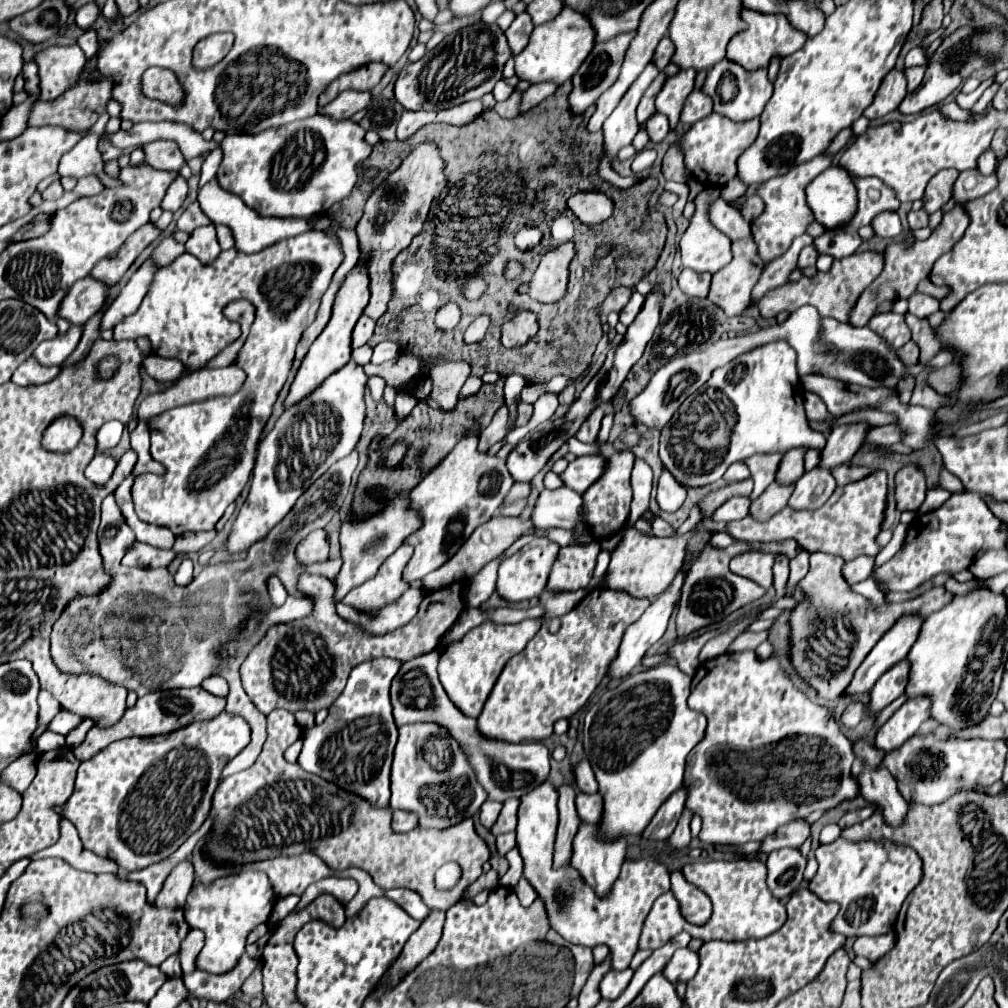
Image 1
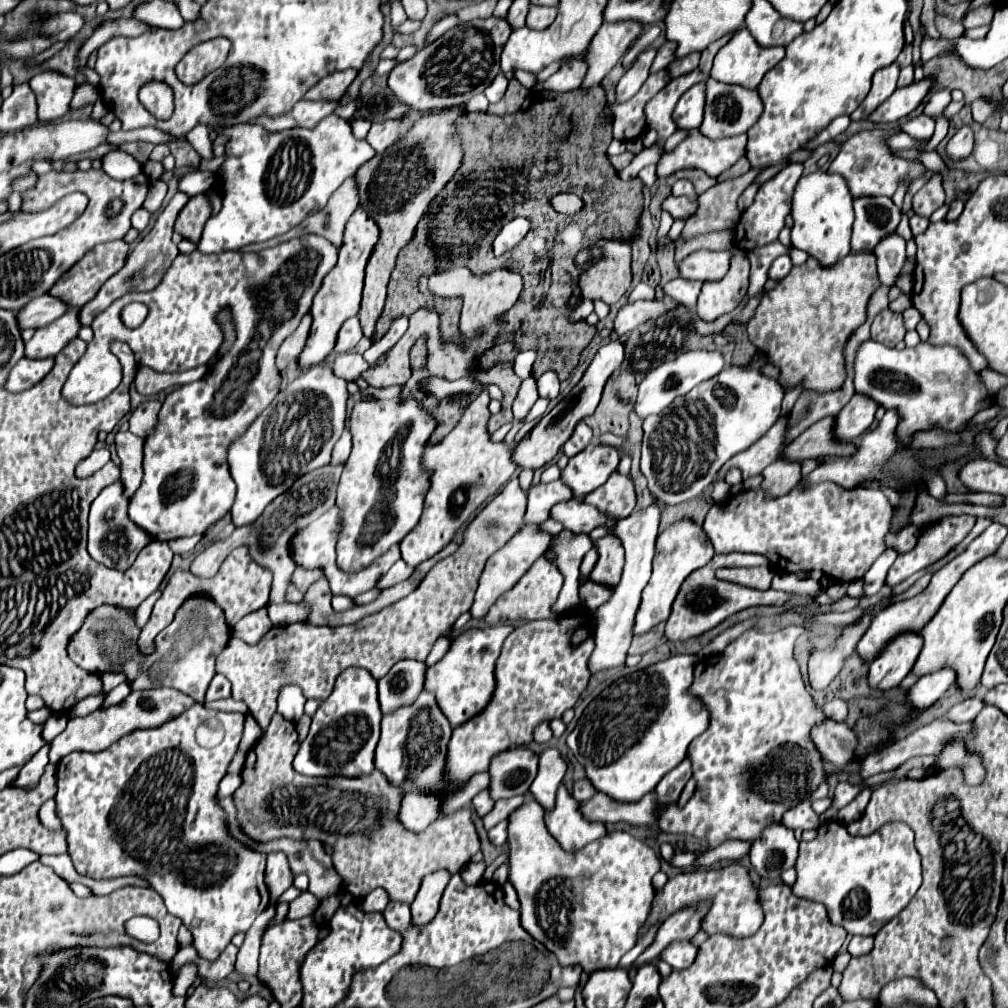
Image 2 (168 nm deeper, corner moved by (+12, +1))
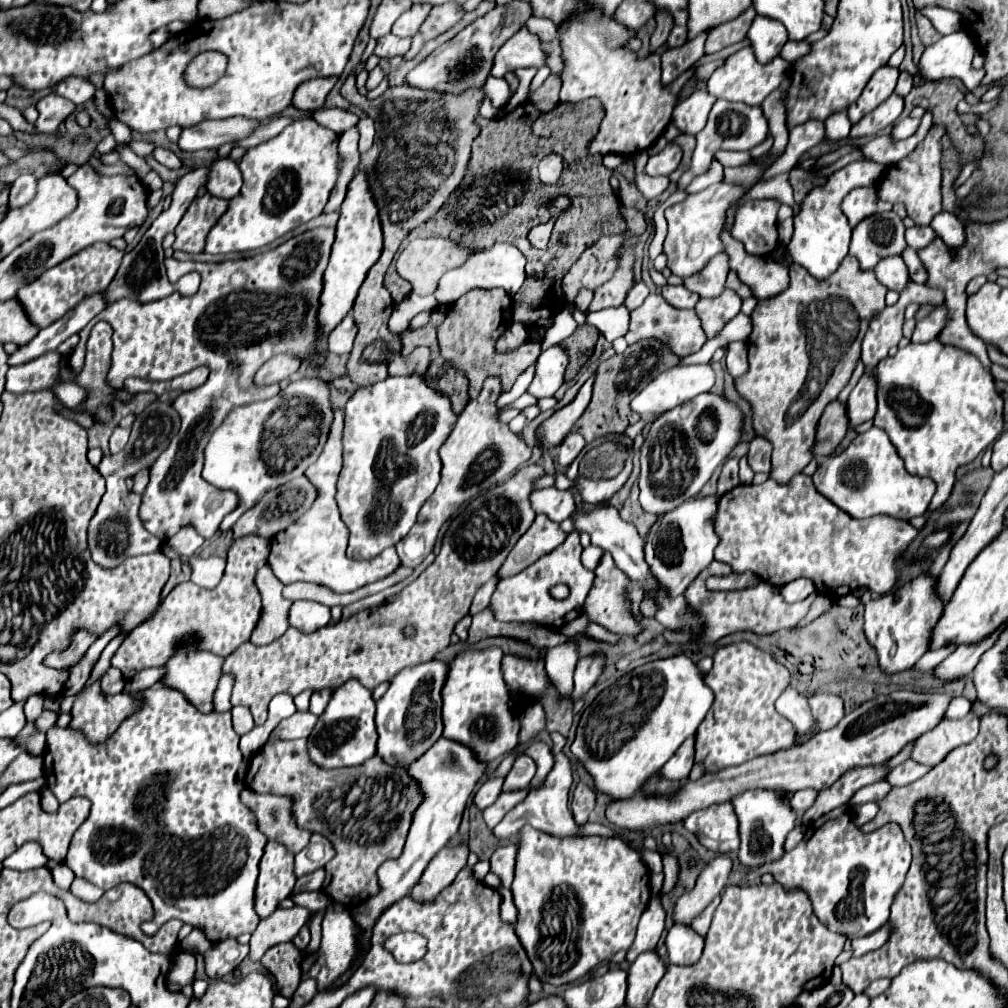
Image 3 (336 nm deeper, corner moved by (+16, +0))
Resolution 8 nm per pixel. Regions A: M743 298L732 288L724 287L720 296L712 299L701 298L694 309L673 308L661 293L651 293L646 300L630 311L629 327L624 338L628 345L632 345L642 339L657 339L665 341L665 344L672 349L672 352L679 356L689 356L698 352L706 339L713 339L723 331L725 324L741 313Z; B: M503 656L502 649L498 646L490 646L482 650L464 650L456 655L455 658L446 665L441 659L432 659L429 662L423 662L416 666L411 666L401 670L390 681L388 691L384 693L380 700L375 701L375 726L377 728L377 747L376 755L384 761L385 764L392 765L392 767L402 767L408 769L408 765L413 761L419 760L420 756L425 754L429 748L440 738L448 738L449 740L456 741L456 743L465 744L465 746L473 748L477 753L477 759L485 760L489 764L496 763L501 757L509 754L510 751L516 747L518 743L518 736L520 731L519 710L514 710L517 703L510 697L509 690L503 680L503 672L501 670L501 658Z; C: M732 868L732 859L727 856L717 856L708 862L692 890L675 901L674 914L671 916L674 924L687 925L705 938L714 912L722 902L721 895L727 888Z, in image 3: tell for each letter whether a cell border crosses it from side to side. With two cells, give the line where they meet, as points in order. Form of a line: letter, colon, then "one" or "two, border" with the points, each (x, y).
A: two, border (693, 309), (700, 324), (707, 338)
B: two, border (447, 664), (446, 678), (440, 690), (442, 736)
C: two, border (720, 895), (691, 922), (690, 926)

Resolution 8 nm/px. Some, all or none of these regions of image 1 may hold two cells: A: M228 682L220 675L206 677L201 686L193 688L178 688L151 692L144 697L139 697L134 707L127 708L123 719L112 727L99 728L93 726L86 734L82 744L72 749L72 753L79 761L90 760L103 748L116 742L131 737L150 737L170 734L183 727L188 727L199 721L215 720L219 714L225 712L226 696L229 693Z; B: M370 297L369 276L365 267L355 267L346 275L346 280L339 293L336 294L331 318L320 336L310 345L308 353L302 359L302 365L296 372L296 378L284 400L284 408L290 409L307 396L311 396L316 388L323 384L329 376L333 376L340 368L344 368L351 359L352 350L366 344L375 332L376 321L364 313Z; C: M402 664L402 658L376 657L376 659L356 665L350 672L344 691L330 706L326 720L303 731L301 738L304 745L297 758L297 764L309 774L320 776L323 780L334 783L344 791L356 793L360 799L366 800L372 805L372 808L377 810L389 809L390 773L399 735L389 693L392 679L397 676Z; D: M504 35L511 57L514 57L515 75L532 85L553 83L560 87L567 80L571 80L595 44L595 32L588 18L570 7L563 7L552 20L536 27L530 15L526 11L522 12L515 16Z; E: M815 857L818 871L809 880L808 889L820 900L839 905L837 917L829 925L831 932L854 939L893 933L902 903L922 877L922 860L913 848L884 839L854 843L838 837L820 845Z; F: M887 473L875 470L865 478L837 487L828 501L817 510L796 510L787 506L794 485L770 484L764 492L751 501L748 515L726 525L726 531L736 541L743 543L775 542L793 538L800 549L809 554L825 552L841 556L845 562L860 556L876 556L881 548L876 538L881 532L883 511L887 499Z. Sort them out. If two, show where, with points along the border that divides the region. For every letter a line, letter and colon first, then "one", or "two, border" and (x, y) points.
A: two, border (200, 687), (213, 693), (225, 697)
B: two, border (363, 312), (357, 319), (351, 333), (351, 346), (353, 348)
C: one
D: two, border (535, 27), (529, 36), (527, 44), (515, 57)
E: one
F: two, border (786, 504), (780, 511), (765, 521), (758, 521), (748, 515)

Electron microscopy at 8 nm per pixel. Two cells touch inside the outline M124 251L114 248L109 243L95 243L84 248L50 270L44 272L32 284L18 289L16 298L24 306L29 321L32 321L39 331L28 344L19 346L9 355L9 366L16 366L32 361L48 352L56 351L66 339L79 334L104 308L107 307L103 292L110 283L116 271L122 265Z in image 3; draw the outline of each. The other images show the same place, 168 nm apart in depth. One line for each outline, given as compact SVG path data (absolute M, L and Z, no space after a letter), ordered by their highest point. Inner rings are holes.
M109 243L92 244L92 247L84 248L84 251L77 252L75 256L64 260L64 263L47 270L43 276L33 280L32 284L22 286L18 289L16 298L24 306L29 321L32 321L38 329L48 327L80 304L85 297L105 292L122 265L124 253Z
M93 293L93 296L85 297L80 304L66 312L62 318L55 320L48 327L39 329L38 334L9 355L9 366L16 366L32 361L48 352L56 351L58 346L66 339L79 334L104 308L107 307L103 293Z

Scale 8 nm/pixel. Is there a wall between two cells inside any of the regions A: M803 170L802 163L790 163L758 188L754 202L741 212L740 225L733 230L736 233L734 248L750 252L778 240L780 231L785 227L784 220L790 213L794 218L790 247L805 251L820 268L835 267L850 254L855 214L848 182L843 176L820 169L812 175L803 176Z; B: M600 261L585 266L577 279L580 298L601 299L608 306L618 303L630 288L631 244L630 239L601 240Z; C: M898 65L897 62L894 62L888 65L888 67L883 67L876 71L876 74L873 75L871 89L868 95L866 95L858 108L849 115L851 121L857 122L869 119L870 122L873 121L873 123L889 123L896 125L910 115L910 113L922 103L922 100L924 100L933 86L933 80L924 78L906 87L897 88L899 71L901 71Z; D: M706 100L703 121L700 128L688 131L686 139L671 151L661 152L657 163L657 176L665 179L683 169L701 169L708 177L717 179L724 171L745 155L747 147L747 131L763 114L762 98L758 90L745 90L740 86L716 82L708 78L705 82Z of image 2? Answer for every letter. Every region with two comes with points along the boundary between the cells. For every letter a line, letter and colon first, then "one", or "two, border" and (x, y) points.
A: two, border (802, 175), (792, 193), (791, 213)
B: one
C: two, border (896, 87), (881, 103), (867, 118)
D: two, border (699, 128), (702, 134), (713, 141), (740, 133), (746, 134)

